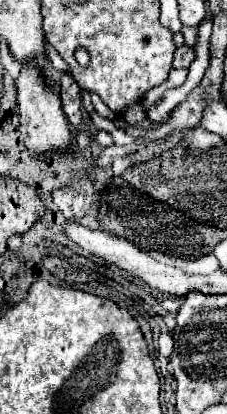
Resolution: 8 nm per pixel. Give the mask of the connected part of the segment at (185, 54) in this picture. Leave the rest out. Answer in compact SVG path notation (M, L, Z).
M182 45L182 47L178 47L178 49L174 52L172 67L174 67L174 69L184 69L184 67L190 67L192 59L194 59L194 51L192 51L192 47Z

